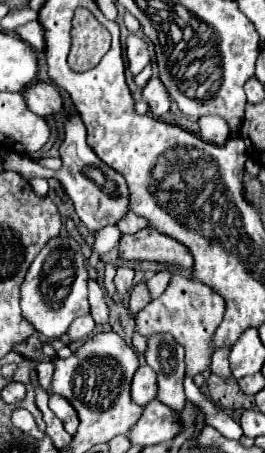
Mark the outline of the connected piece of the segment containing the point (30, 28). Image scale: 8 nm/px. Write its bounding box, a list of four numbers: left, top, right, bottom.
[16,21,44,51]

